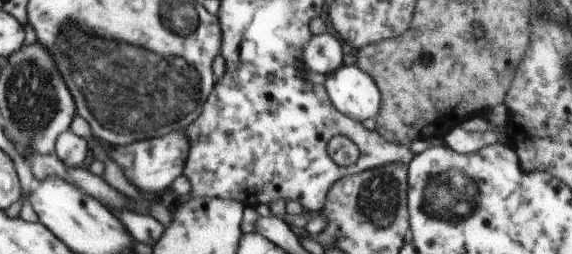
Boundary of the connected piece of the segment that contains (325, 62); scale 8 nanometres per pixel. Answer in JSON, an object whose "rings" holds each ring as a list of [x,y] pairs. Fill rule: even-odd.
{"rings":[[[332,33],[313,36],[301,53],[305,71],[332,75],[344,65],[342,45]]]}

